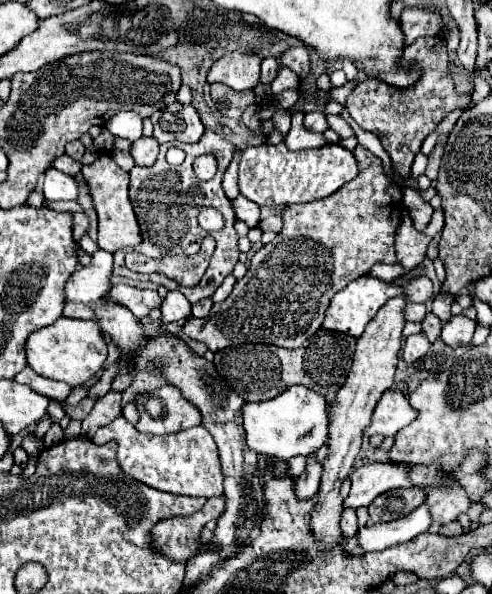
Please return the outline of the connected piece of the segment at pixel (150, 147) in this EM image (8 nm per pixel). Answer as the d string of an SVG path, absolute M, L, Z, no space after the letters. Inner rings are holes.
M141 137L131 145L131 157L141 167L153 165L157 159L157 153L159 153L159 143L153 137Z

